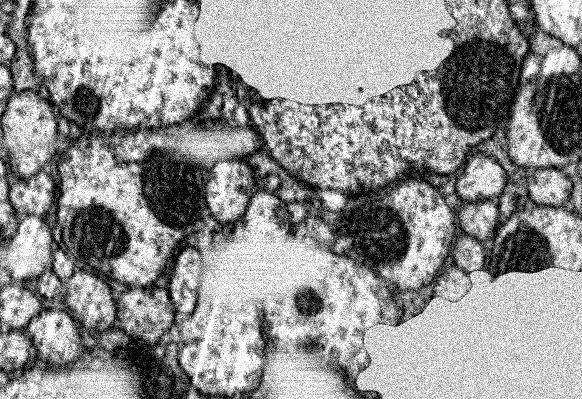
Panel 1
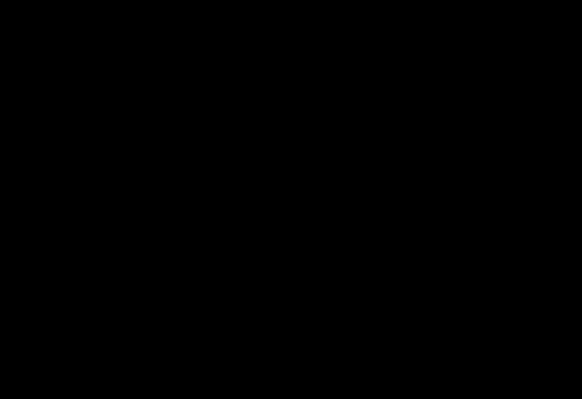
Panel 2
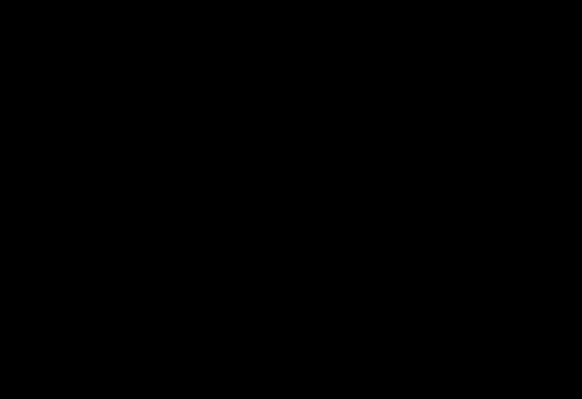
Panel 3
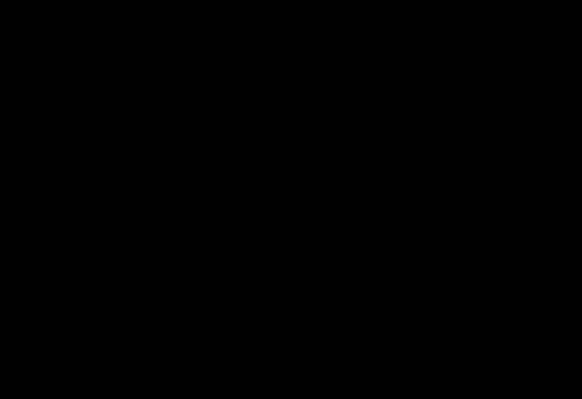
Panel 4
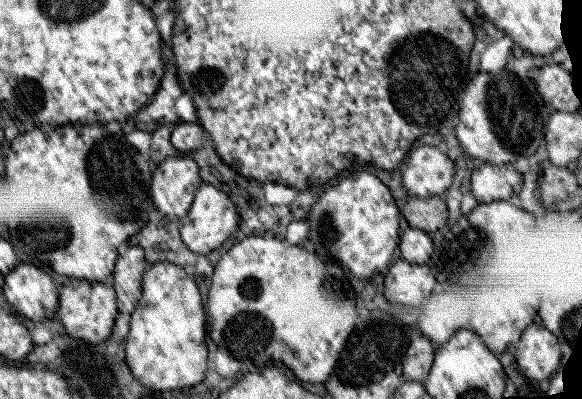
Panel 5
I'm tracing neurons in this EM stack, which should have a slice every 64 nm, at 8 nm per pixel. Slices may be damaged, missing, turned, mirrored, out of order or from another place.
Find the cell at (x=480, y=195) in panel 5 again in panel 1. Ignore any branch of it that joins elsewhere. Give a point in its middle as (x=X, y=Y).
(x=548, y=187)

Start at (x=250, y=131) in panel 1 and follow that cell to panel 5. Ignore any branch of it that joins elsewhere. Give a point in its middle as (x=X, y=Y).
(x=188, y=137)

